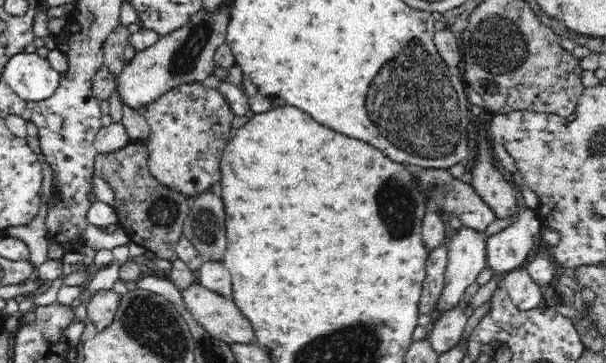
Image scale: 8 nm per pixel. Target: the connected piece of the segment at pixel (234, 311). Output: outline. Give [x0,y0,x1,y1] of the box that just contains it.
[181,283,256,347]

